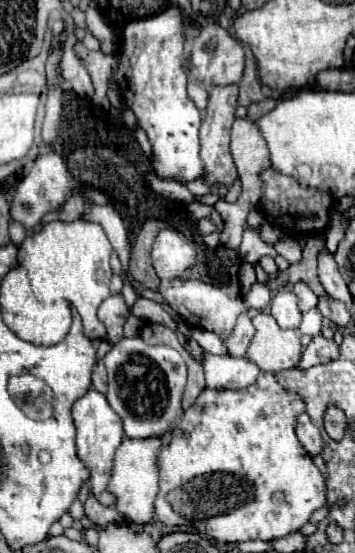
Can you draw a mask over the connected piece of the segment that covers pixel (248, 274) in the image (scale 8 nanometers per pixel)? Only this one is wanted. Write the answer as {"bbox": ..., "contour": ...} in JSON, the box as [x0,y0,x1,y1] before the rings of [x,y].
{"bbox":[241,263,255,295],"contour":[[[243,263],[243,267],[241,267],[241,291],[243,291],[243,295],[249,293],[253,283],[255,283],[255,269],[251,263]]]}

